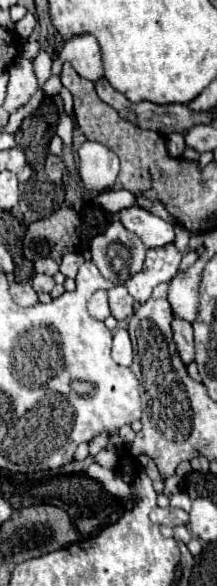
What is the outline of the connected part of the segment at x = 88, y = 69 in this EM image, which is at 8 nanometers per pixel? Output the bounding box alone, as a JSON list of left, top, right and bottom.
[52,33,103,81]

